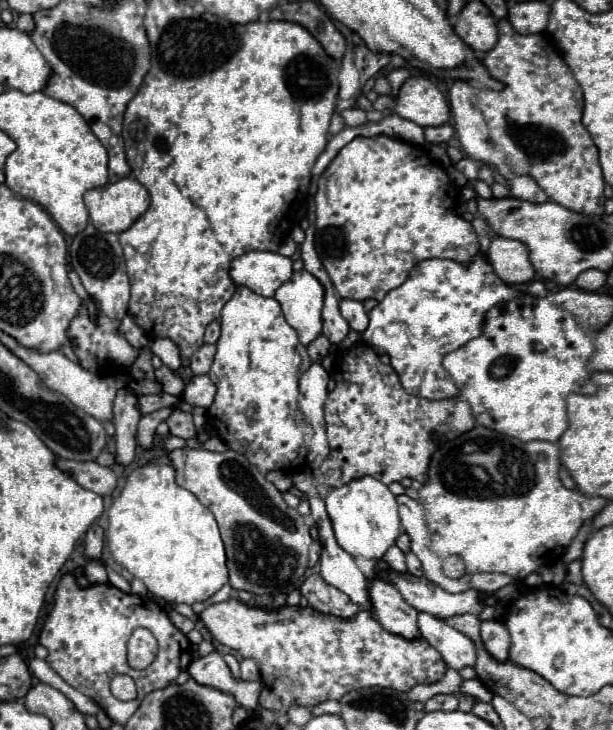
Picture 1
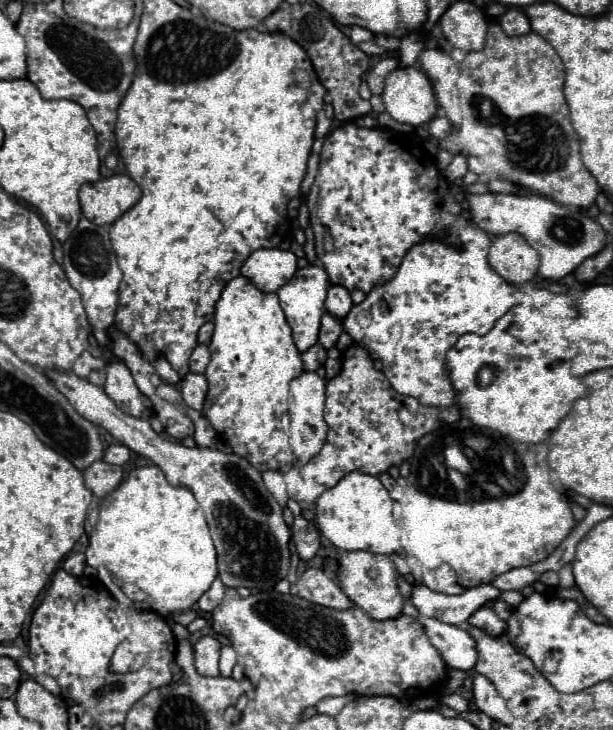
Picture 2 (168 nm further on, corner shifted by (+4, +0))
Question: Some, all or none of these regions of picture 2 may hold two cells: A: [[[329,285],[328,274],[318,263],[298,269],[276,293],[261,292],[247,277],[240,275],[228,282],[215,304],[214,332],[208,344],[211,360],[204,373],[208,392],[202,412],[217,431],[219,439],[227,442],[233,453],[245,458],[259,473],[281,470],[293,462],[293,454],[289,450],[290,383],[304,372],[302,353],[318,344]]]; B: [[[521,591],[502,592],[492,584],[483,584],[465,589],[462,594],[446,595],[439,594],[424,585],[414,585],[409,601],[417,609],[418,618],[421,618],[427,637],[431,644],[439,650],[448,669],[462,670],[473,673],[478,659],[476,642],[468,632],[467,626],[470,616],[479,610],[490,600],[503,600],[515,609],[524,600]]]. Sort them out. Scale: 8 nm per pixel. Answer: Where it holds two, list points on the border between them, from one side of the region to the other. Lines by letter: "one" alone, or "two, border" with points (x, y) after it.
A: two, border (276, 292), (280, 308), (290, 327), (293, 343), (302, 352)
B: two, border (421, 619), (424, 617), (436, 617), (446, 623), (466, 627)

